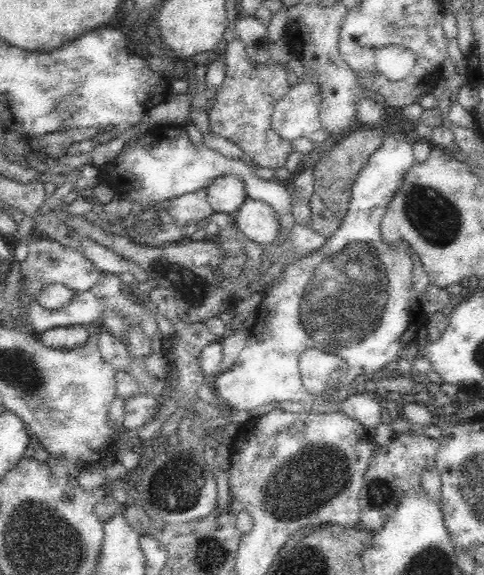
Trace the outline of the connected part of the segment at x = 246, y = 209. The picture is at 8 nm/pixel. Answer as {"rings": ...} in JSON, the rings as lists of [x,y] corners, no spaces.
{"rings":[[[249,197],[239,207],[234,219],[235,227],[245,236],[259,244],[275,243],[280,236],[278,214],[269,203]]]}

